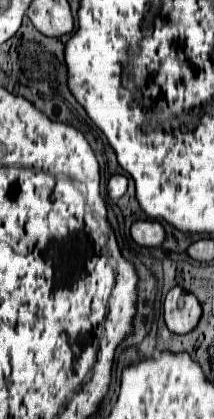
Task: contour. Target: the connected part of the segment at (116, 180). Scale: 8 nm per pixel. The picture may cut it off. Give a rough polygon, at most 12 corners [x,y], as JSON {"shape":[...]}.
{"shape":[[112,175],[106,189],[112,201],[118,201],[128,187],[124,175]]}

